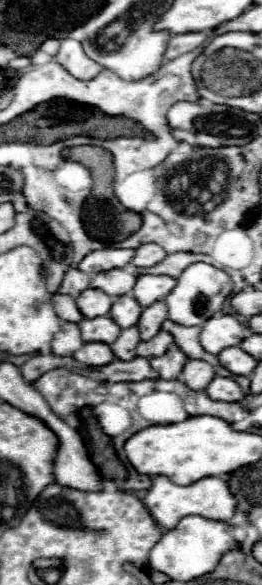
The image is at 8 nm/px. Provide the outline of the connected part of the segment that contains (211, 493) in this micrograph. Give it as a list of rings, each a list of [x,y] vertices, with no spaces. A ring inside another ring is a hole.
[[[155,475],[151,479],[153,479],[153,485],[145,497],[145,505],[151,511],[153,519],[165,529],[175,527],[187,515],[201,515],[201,517],[213,519],[213,521],[231,521],[235,515],[237,499],[229,489],[227,477],[207,477],[207,479],[201,479],[199,483],[185,485],[185,487],[175,485],[165,475]]]

